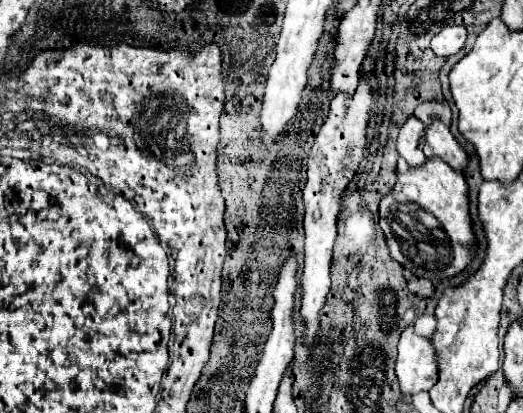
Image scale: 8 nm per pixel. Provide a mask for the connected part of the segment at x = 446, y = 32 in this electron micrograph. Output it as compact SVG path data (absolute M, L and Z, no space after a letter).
M444 26L434 38L432 38L432 50L436 56L452 56L462 50L466 42L466 28L464 26Z

